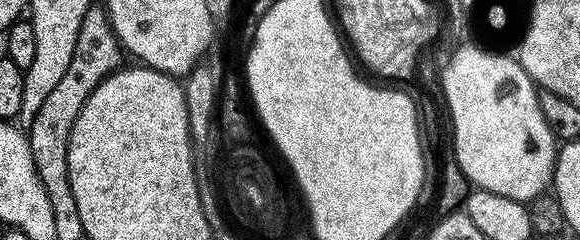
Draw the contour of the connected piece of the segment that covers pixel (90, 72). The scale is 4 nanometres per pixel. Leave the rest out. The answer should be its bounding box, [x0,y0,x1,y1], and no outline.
[27,18,123,218]

